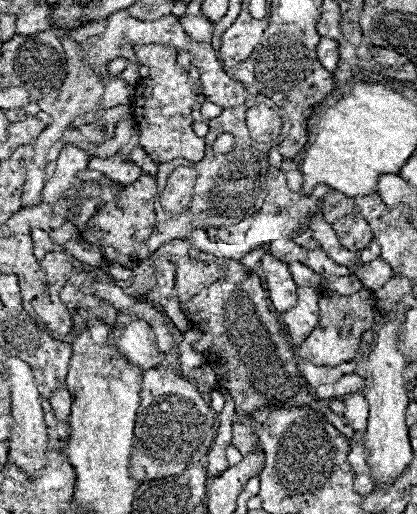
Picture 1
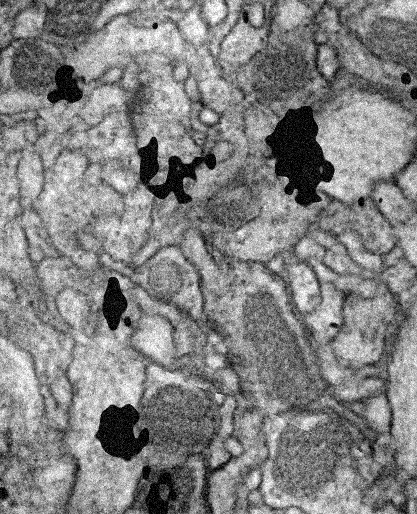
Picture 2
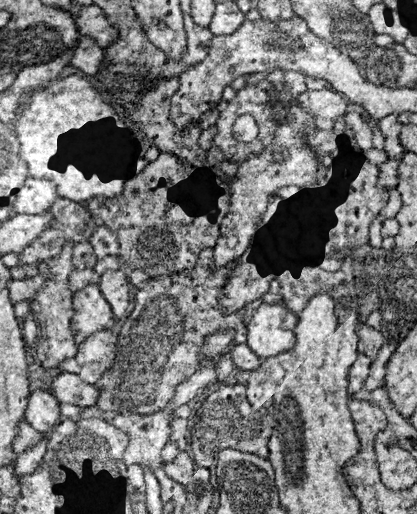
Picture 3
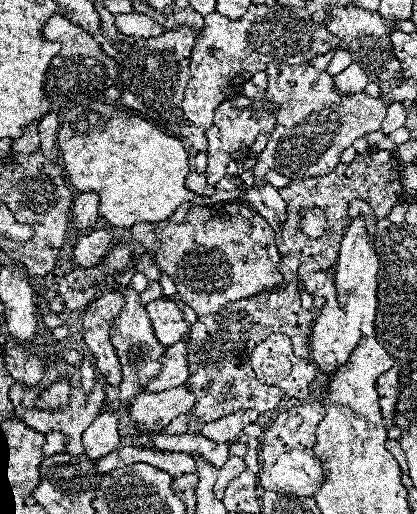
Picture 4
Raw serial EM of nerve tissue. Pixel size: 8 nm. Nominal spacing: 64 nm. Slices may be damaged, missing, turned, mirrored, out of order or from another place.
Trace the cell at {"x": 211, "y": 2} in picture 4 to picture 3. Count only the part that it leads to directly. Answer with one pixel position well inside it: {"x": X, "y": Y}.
{"x": 203, "y": 7}

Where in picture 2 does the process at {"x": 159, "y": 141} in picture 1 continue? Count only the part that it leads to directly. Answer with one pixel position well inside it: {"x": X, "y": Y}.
{"x": 162, "y": 101}

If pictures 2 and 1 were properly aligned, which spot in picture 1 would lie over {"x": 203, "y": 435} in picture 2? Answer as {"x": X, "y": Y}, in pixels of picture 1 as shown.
{"x": 201, "y": 443}

